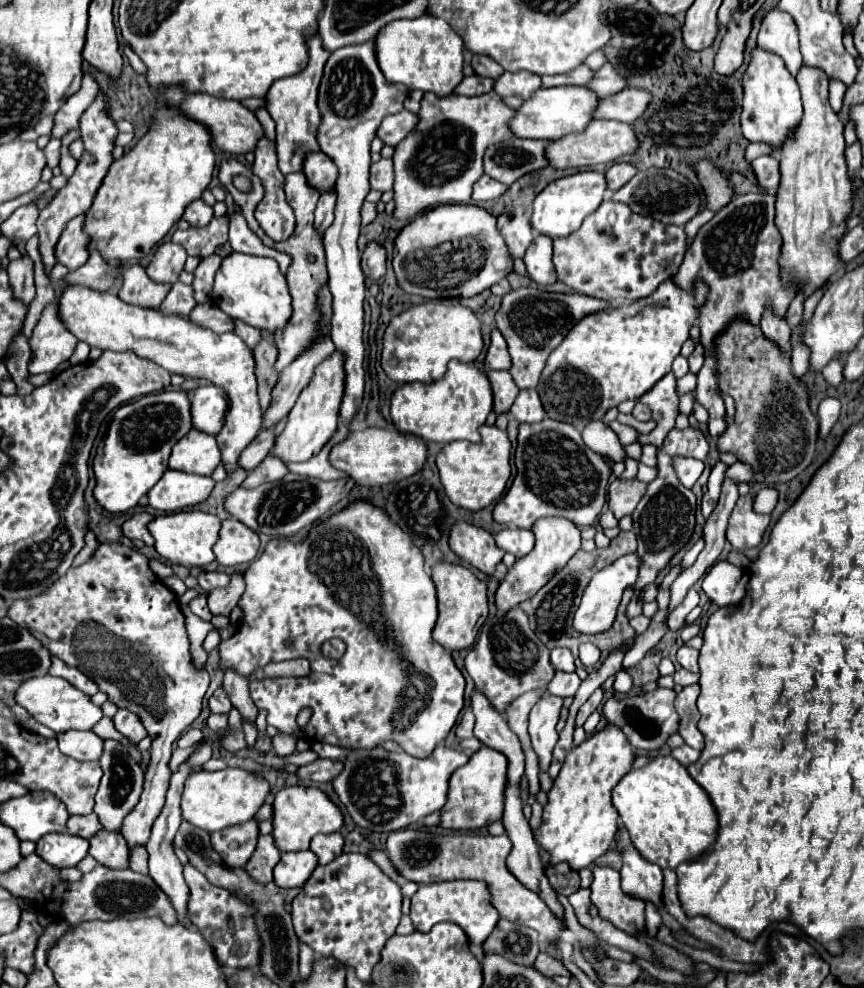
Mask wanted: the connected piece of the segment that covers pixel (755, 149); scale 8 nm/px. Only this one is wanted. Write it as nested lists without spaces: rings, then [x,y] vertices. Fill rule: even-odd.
[[[751,143],[747,149],[745,149],[745,161],[751,163],[753,159],[757,159],[759,155],[769,155],[771,147],[769,145],[759,145],[759,143]]]

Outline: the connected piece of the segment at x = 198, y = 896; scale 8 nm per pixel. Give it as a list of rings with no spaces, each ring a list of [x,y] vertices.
[[[185,865],[183,869],[187,887],[191,891],[189,903],[187,903],[187,919],[189,923],[207,939],[207,943],[213,947],[215,957],[231,967],[231,969],[255,969],[261,963],[261,935],[255,925],[257,909],[233,895],[231,891],[225,891],[217,885],[211,885],[193,865]]]

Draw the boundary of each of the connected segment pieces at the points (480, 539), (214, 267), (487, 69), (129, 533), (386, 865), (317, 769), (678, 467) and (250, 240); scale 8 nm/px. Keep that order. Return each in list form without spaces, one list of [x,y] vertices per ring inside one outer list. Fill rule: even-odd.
[[[457,523],[457,527],[451,529],[449,545],[457,557],[483,571],[485,575],[493,575],[495,567],[501,563],[505,555],[497,547],[491,533],[469,523]]]
[[[209,255],[209,257],[201,259],[197,269],[193,271],[193,277],[195,277],[193,279],[193,293],[195,293],[195,301],[199,305],[211,301],[213,279],[215,279],[215,273],[219,271],[219,267],[221,267],[221,261],[223,261],[223,257]]]
[[[475,55],[473,61],[471,61],[473,69],[477,75],[483,75],[483,77],[493,77],[497,79],[505,69],[499,65],[499,63],[493,63],[493,59],[485,59],[485,55]]]
[[[135,513],[131,519],[127,519],[123,523],[123,535],[129,537],[131,541],[133,539],[141,539],[145,545],[153,545],[153,535],[149,533],[147,529],[147,523],[153,521],[153,515],[149,513]]]
[[[373,851],[373,853],[371,853],[371,859],[377,863],[377,867],[381,867],[381,869],[385,871],[385,875],[391,875],[391,879],[393,879],[395,883],[399,883],[399,875],[397,875],[397,871],[395,871],[393,863],[389,863],[389,857],[387,857],[385,853]]]
[[[317,759],[305,767],[299,767],[297,777],[315,781],[315,783],[331,783],[341,773],[341,763],[333,759]]]
[[[675,457],[673,463],[679,481],[681,481],[687,489],[691,489],[691,487],[695,485],[695,481],[699,479],[699,475],[703,473],[703,461],[695,461],[695,459],[690,457]]]
[[[241,213],[229,215],[231,225],[229,225],[229,245],[233,251],[239,253],[247,253],[247,255],[257,255],[257,257],[271,257],[279,263],[281,273],[285,275],[287,267],[289,267],[289,255],[273,251],[273,247],[265,247],[261,243],[261,239],[257,235],[253,235],[253,231],[249,231],[249,225],[245,223],[245,217]]]

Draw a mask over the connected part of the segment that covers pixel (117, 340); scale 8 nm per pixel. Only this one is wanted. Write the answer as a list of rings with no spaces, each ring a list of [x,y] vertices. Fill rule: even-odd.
[[[65,287],[59,301],[59,315],[79,341],[99,349],[133,351],[141,359],[149,359],[169,373],[191,379],[207,379],[221,387],[229,397],[229,415],[225,417],[225,425],[215,439],[227,471],[231,473],[237,467],[239,453],[261,429],[261,407],[257,399],[253,355],[235,333],[213,335],[213,331],[189,321],[187,317],[165,315],[159,309],[133,307],[113,293],[97,293],[87,287]]]

